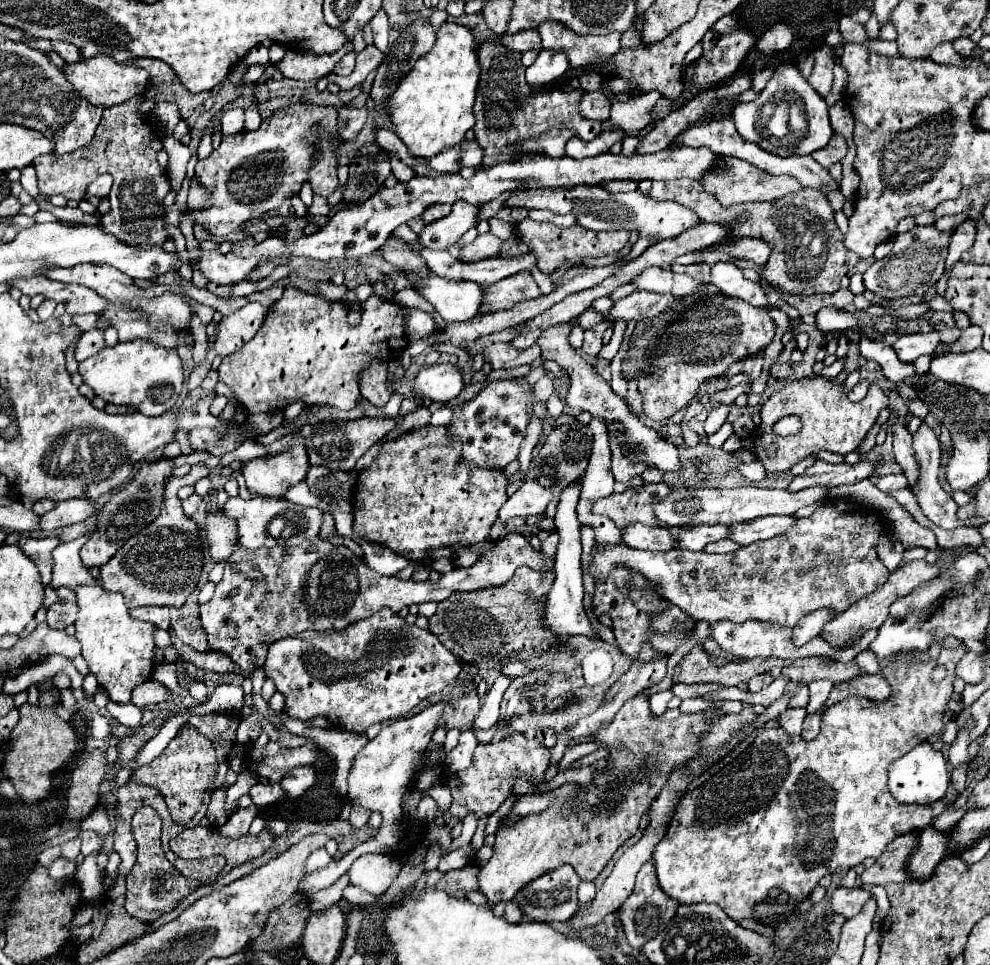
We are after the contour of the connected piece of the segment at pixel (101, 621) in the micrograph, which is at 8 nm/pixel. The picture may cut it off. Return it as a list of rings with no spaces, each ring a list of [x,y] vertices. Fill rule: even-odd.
[[[79,586],[75,590],[79,604],[79,618],[75,622],[75,636],[83,644],[83,658],[89,664],[91,674],[99,686],[109,694],[113,702],[131,702],[131,692],[141,682],[151,678],[155,666],[155,626],[129,616],[129,608],[119,592],[105,592],[97,586]]]

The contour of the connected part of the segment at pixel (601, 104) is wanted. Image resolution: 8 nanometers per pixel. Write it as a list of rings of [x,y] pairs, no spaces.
[[[587,92],[579,100],[579,114],[587,120],[609,120],[611,100],[603,92]]]

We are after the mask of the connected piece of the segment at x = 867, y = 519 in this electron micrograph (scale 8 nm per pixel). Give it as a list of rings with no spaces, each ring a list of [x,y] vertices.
[[[833,500],[821,504],[813,516],[801,518],[785,534],[731,554],[691,550],[657,554],[629,546],[595,548],[589,574],[603,580],[615,566],[625,564],[657,582],[661,596],[693,620],[707,620],[709,624],[719,620],[761,620],[795,628],[803,616],[821,608],[829,608],[833,614],[845,612],[887,582],[889,570],[875,550],[881,534],[889,536],[889,524],[879,510],[851,500]]]

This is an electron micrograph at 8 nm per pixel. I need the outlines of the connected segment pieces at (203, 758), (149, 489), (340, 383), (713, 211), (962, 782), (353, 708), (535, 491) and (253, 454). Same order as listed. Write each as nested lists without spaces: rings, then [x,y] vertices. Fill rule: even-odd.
[[[181,728],[179,734],[169,742],[165,752],[161,752],[159,758],[155,758],[151,764],[141,766],[133,774],[133,780],[157,788],[163,794],[163,798],[165,798],[165,802],[169,806],[173,822],[185,826],[197,814],[197,810],[201,808],[205,792],[213,784],[215,774],[217,774],[215,744],[209,738],[201,736],[193,728]]]
[[[159,458],[157,462],[143,464],[141,470],[133,476],[131,482],[119,486],[113,492],[111,500],[97,514],[95,532],[91,534],[91,538],[81,548],[81,560],[83,560],[83,564],[87,568],[103,566],[127,542],[127,538],[131,538],[141,528],[145,528],[149,522],[153,522],[153,518],[157,518],[157,514],[161,512],[161,502],[165,498],[163,496],[165,484],[173,476],[173,468],[175,466],[173,466],[173,462],[169,458]]]
[[[287,284],[283,296],[269,308],[265,322],[261,324],[253,340],[249,340],[241,350],[223,358],[223,360],[233,360],[233,362],[227,362],[221,366],[219,380],[225,382],[235,392],[235,396],[241,400],[241,404],[245,406],[249,414],[277,412],[297,400],[301,400],[305,406],[329,404],[339,410],[353,410],[361,396],[359,374],[373,360],[389,362],[393,358],[399,358],[403,348],[407,346],[405,318],[409,314],[409,308],[403,308],[391,300],[383,300],[379,294],[373,292],[361,304],[359,326],[347,324],[347,312],[349,312],[349,306],[343,300],[327,300],[327,298],[303,292],[293,284]]]
[[[681,178],[669,182],[653,182],[649,196],[655,200],[679,202],[697,214],[703,222],[729,222],[731,236],[761,238],[771,246],[769,262],[761,270],[761,280],[773,284],[785,294],[811,296],[811,294],[833,294],[839,290],[843,276],[861,260],[857,254],[845,248],[843,234],[839,232],[833,208],[821,190],[805,188],[795,194],[787,194],[775,202],[741,202],[737,206],[723,208],[713,194],[705,192],[701,182]]]
[[[957,766],[957,768],[951,770],[951,786],[955,790],[963,790],[967,786],[965,774],[967,774],[967,766]]]
[[[379,610],[371,618],[351,624],[345,630],[307,630],[299,636],[273,642],[273,646],[269,646],[263,670],[265,676],[271,678],[277,690],[285,696],[285,710],[291,718],[307,722],[317,714],[323,714],[331,724],[335,724],[335,728],[363,734],[371,724],[403,718],[423,698],[441,692],[457,678],[461,664],[429,630],[409,626],[399,614],[391,610]]]
[[[525,480],[525,484],[509,496],[509,500],[501,506],[497,522],[490,530],[490,537],[494,541],[501,538],[505,524],[513,516],[529,516],[529,514],[543,514],[551,500],[551,490],[543,488],[537,480]]]
[[[243,442],[237,450],[233,450],[233,454],[223,456],[223,466],[231,466],[233,462],[249,462],[251,458],[257,458],[257,456],[269,456],[269,450],[253,442]]]

